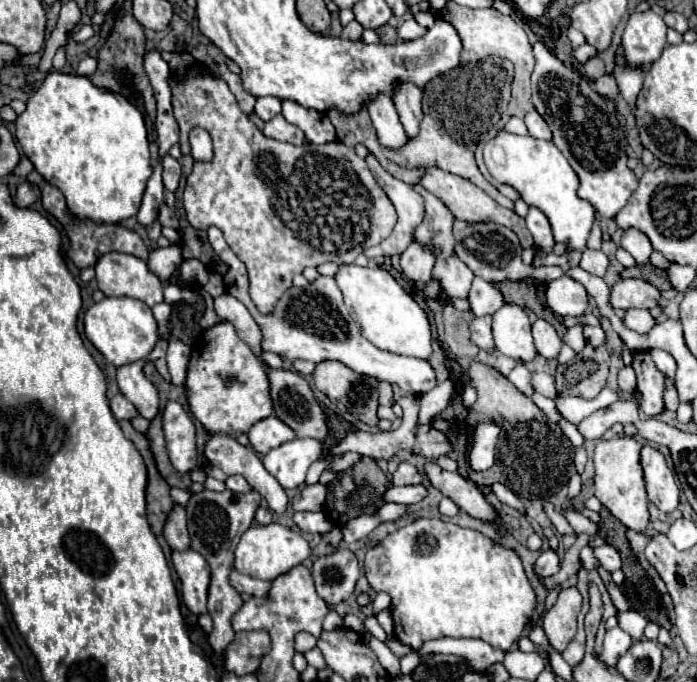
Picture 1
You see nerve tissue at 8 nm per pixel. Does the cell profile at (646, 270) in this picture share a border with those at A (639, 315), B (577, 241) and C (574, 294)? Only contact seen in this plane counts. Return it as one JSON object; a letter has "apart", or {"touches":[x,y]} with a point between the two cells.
{"A":"apart","B":"apart","C":"apart"}

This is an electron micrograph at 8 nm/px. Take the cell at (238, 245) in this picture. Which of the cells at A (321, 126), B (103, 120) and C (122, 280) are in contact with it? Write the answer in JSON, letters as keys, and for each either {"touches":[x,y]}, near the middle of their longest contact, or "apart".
{"A":{"touches":[321,143]},"B":"apart","C":"apart"}

